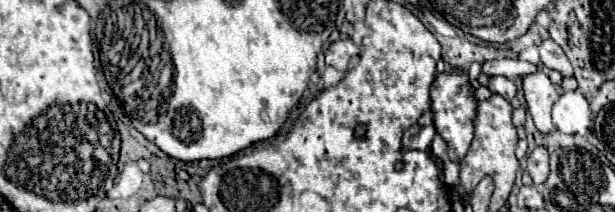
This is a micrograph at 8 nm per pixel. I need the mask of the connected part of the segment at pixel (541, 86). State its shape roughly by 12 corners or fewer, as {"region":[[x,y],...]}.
{"region":[[544,67],[522,79],[538,131],[554,129],[550,109],[560,89]]}

